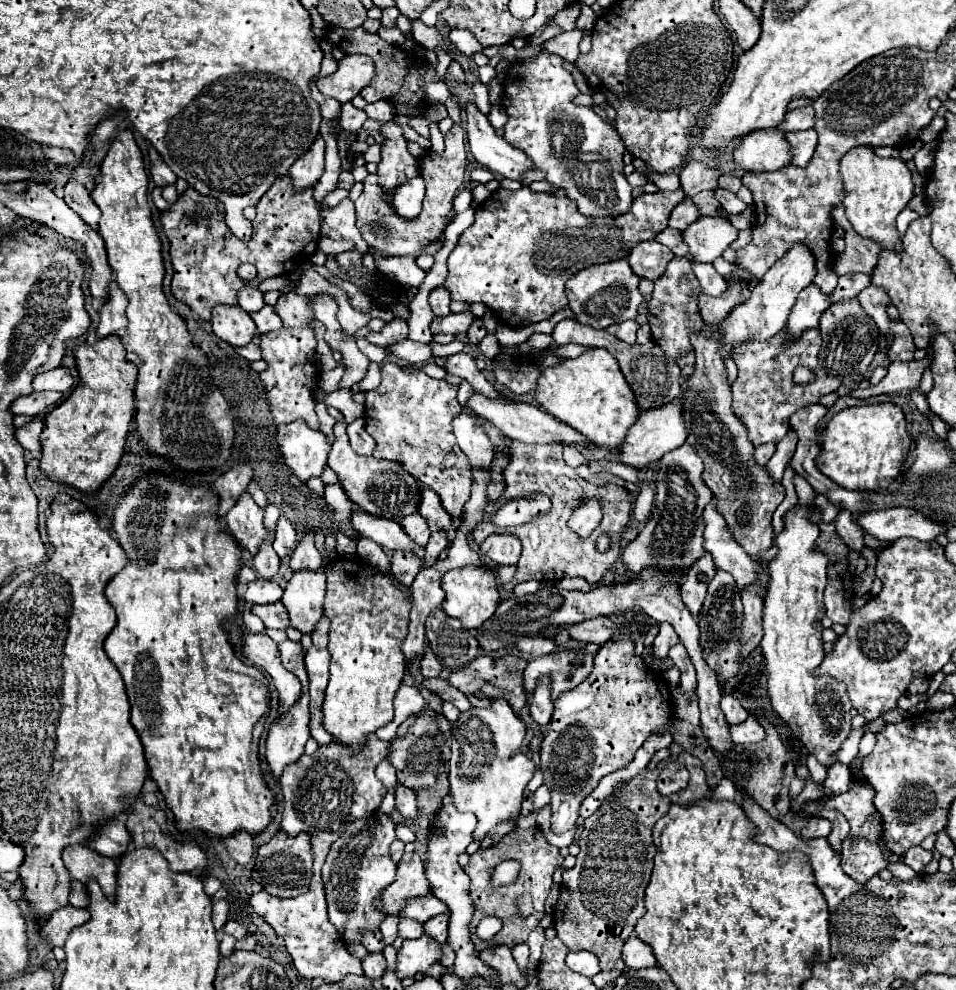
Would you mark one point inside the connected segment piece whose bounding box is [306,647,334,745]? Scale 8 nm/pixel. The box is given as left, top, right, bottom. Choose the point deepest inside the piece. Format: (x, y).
(317, 660)

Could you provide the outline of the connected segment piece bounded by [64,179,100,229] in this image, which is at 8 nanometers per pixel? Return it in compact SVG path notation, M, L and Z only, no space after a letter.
M70 179L64 185L64 201L70 205L72 211L76 211L92 229L98 227L100 221L100 209L98 205L92 201L90 191L84 187L84 183Z

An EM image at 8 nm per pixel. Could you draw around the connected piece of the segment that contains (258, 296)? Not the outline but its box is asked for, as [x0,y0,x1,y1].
[238,287,264,313]

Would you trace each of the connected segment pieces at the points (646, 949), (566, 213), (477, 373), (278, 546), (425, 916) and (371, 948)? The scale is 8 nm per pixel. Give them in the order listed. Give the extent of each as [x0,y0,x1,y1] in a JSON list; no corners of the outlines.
[[622,935,656,969],[446,185,684,329],[444,353,502,399],[272,517,296,559],[402,893,448,923],[363,930,385,953]]

